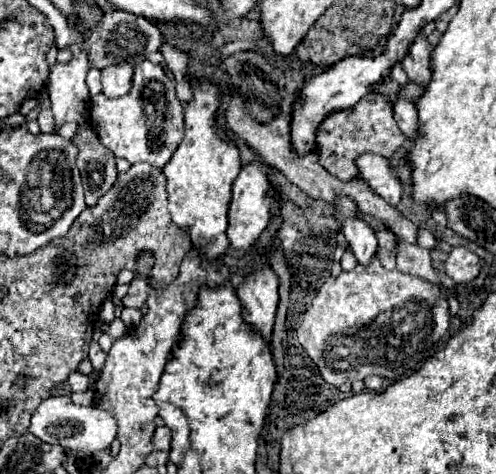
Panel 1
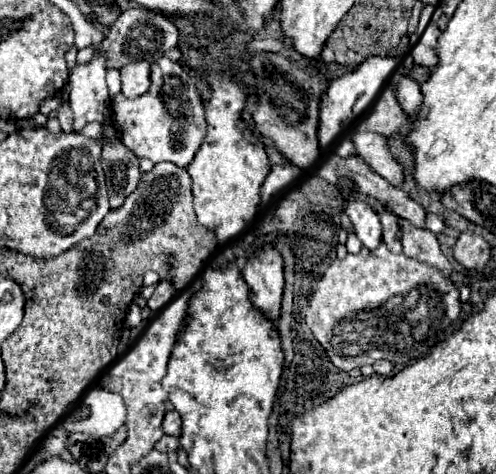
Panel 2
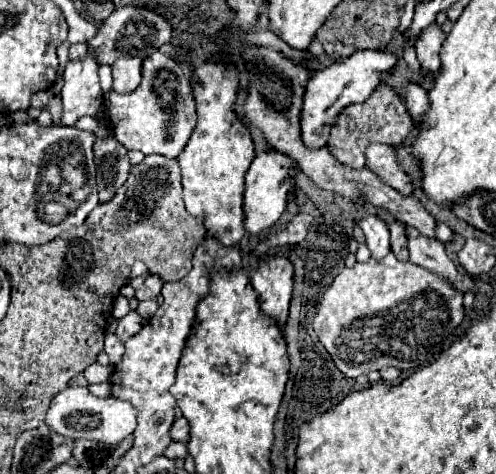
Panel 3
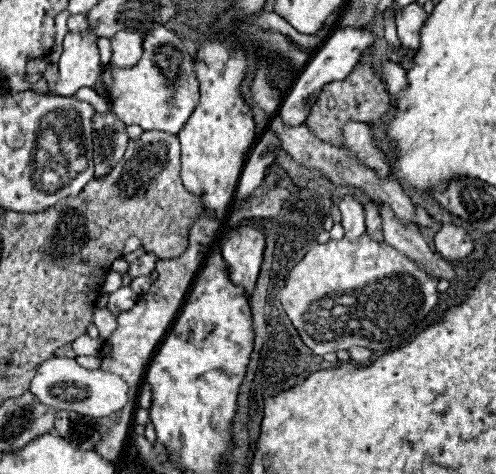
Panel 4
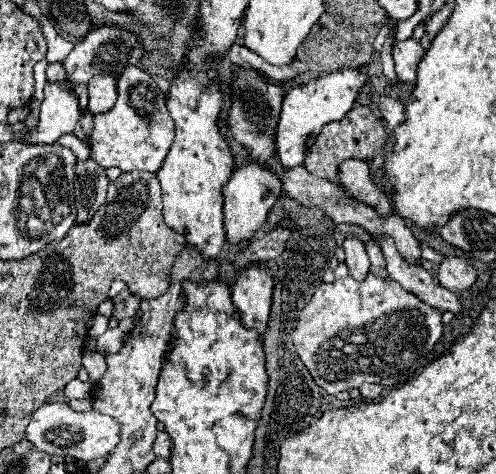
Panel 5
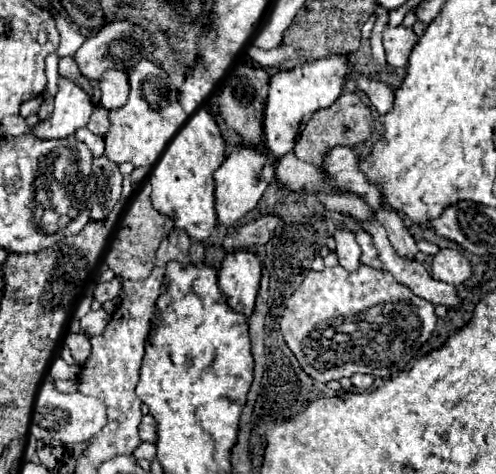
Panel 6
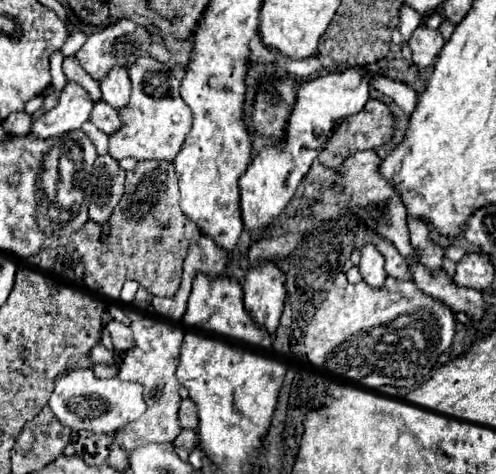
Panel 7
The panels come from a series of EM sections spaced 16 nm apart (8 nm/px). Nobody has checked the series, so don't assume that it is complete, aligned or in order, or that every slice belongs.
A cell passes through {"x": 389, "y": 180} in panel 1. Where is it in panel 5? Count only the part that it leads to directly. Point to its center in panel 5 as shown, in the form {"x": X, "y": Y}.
{"x": 354, "y": 176}

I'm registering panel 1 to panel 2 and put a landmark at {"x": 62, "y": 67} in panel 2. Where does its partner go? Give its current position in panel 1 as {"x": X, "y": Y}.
{"x": 41, "y": 68}

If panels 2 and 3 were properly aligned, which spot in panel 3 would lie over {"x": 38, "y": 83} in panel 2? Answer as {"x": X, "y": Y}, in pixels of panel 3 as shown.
{"x": 31, "y": 77}

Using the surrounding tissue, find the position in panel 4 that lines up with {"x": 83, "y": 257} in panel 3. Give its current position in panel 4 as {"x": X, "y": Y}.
{"x": 77, "y": 229}

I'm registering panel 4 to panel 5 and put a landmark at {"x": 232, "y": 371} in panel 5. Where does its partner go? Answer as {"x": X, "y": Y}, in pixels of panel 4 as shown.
{"x": 217, "y": 325}

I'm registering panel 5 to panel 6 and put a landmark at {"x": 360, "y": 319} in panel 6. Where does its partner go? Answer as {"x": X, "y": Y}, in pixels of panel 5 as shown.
{"x": 368, "y": 330}

